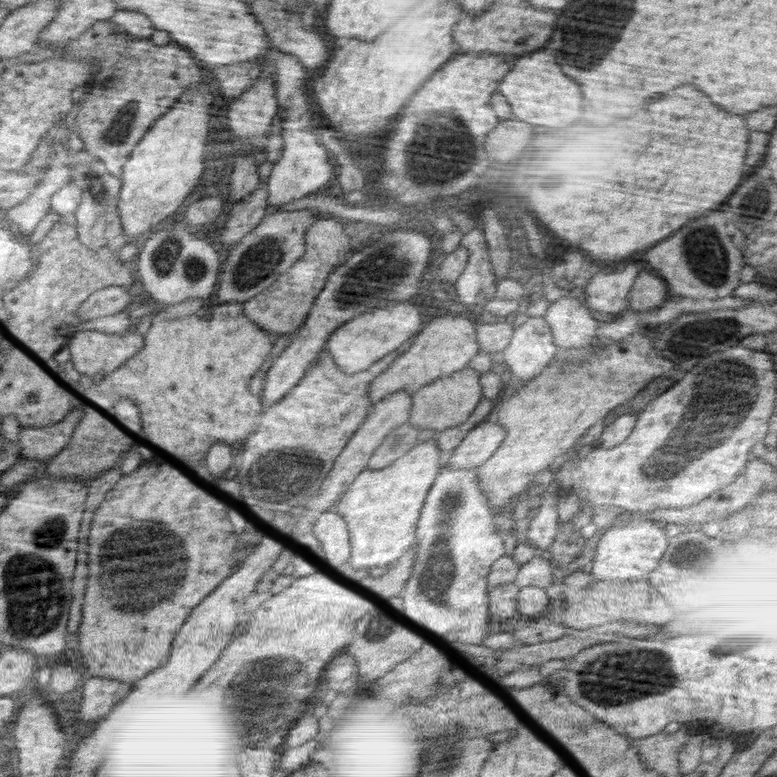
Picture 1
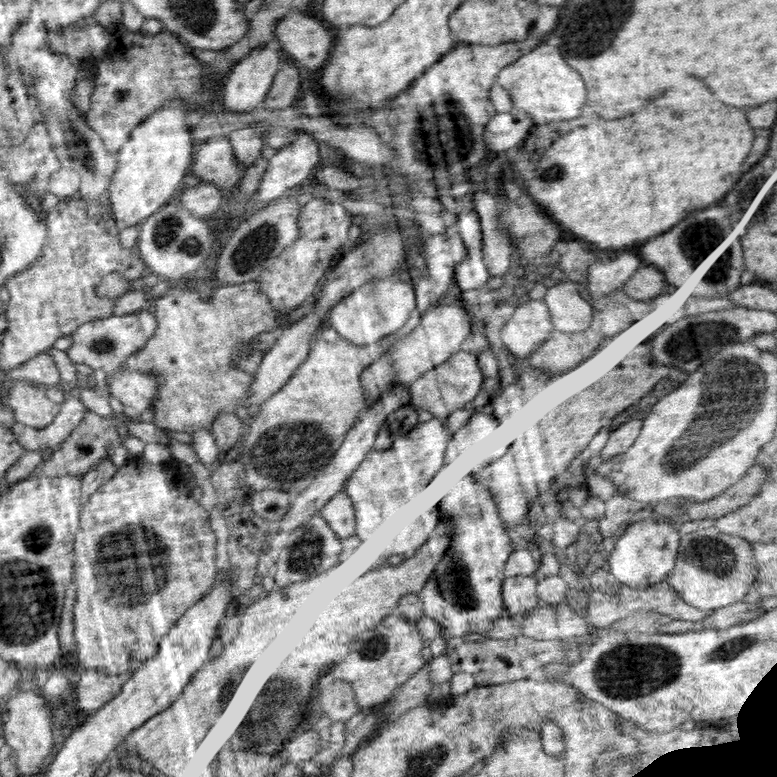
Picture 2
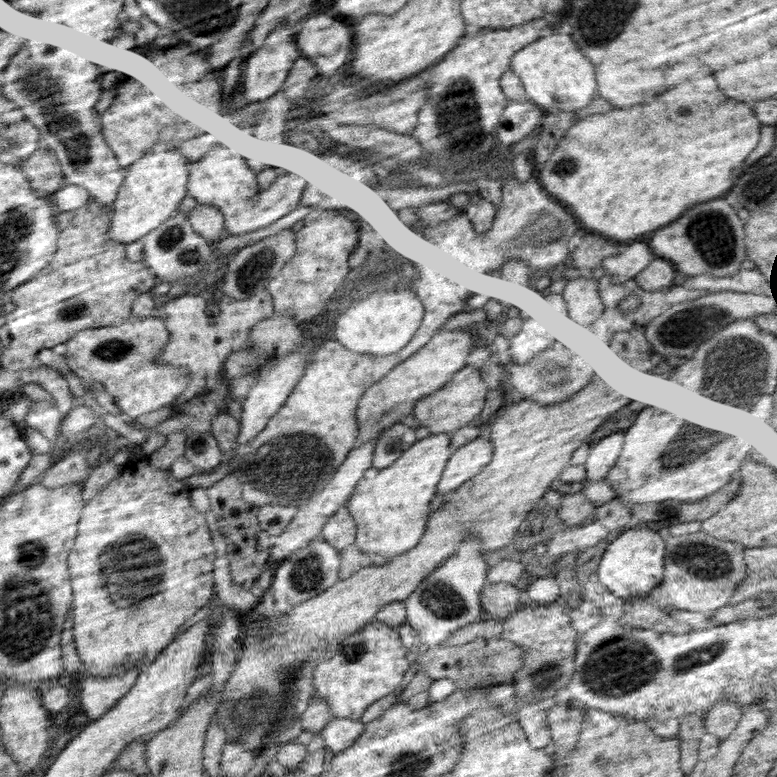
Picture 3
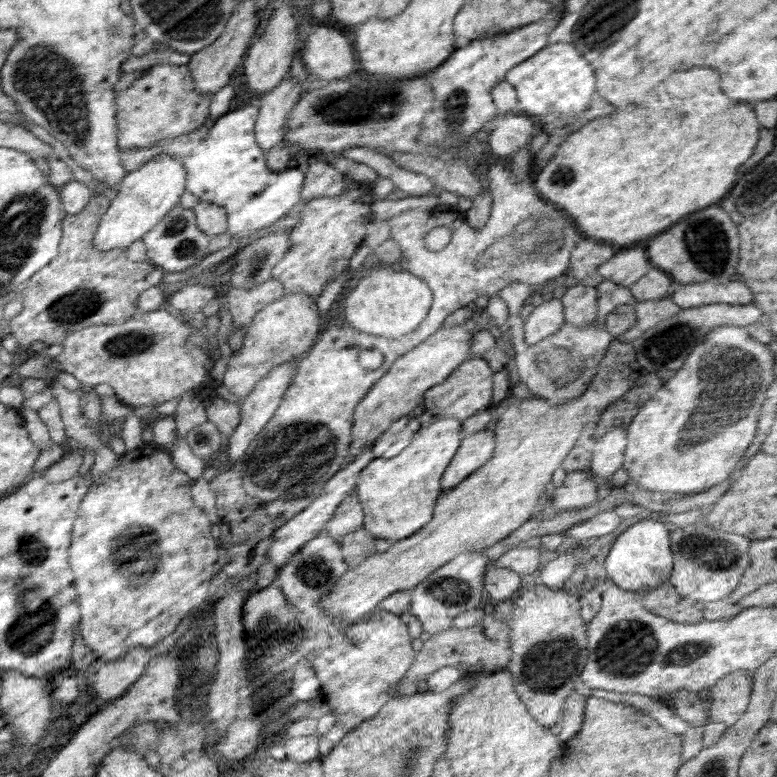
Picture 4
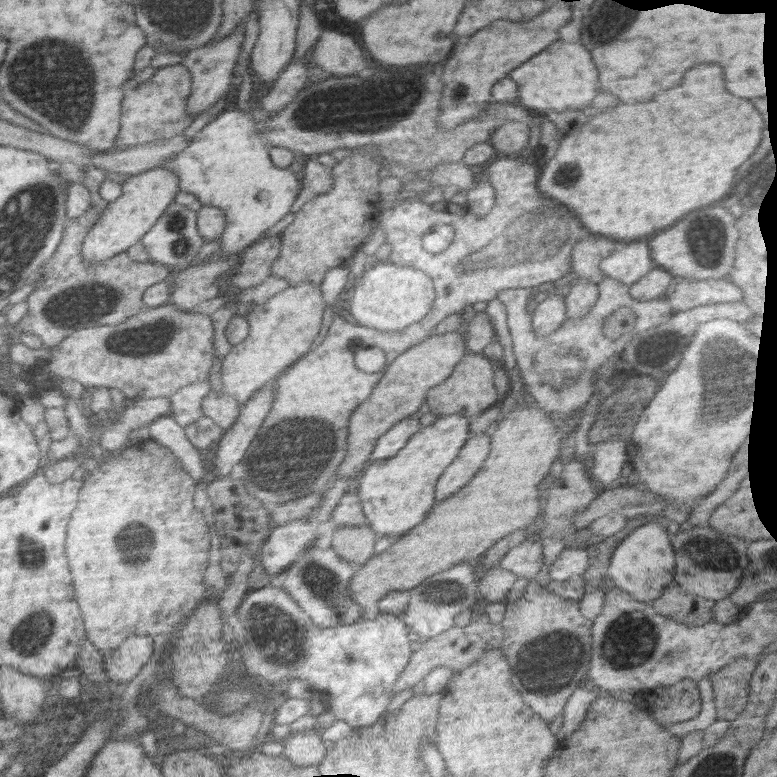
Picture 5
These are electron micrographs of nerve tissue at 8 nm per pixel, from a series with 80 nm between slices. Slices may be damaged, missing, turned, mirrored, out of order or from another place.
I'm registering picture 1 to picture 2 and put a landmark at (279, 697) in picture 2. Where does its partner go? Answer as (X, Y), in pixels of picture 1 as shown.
(278, 683)

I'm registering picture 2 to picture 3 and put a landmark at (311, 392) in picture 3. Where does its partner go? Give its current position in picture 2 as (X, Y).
(308, 376)

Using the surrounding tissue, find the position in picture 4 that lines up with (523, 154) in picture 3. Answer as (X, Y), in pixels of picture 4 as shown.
(516, 165)

